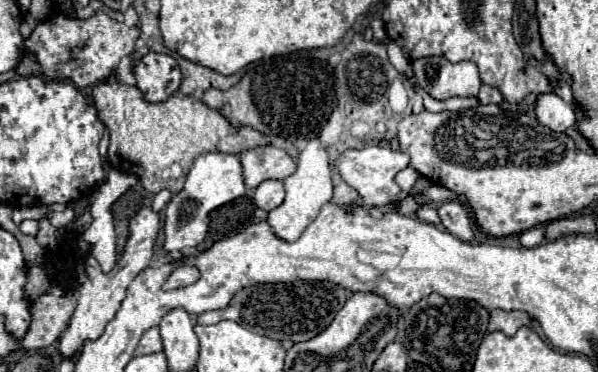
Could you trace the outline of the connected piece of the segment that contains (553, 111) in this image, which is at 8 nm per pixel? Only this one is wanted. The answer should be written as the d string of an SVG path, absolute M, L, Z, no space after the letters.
M541 95L537 101L537 119L549 129L563 133L577 123L577 115L559 95Z

